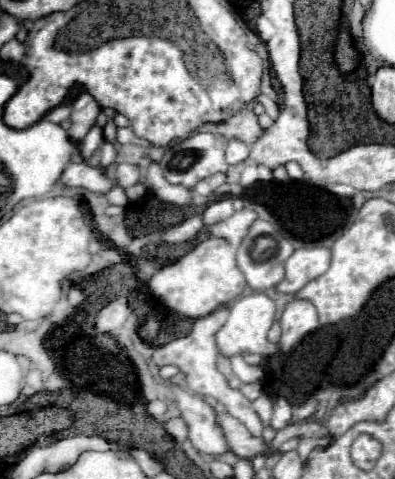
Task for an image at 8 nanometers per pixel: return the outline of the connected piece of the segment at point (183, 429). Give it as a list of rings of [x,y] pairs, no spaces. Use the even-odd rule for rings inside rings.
[[[172,418],[172,420],[168,420],[168,422],[164,424],[164,428],[166,428],[166,432],[168,432],[176,442],[180,442],[180,444],[188,438],[188,426],[186,426],[186,422],[184,422],[182,418]]]

